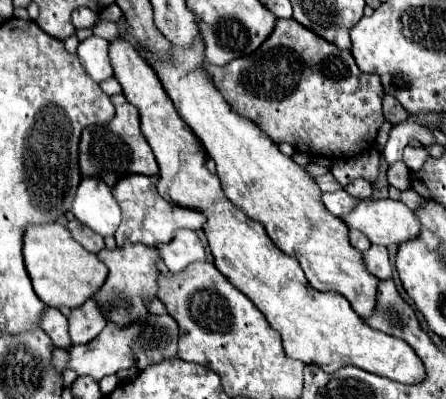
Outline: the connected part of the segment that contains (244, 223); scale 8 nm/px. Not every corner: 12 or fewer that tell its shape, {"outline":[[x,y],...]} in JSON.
{"outline":[[123,39],[109,57],[159,165],[159,195],[205,215],[215,267],[327,373],[421,383],[403,339],[225,197],[201,141]]}

